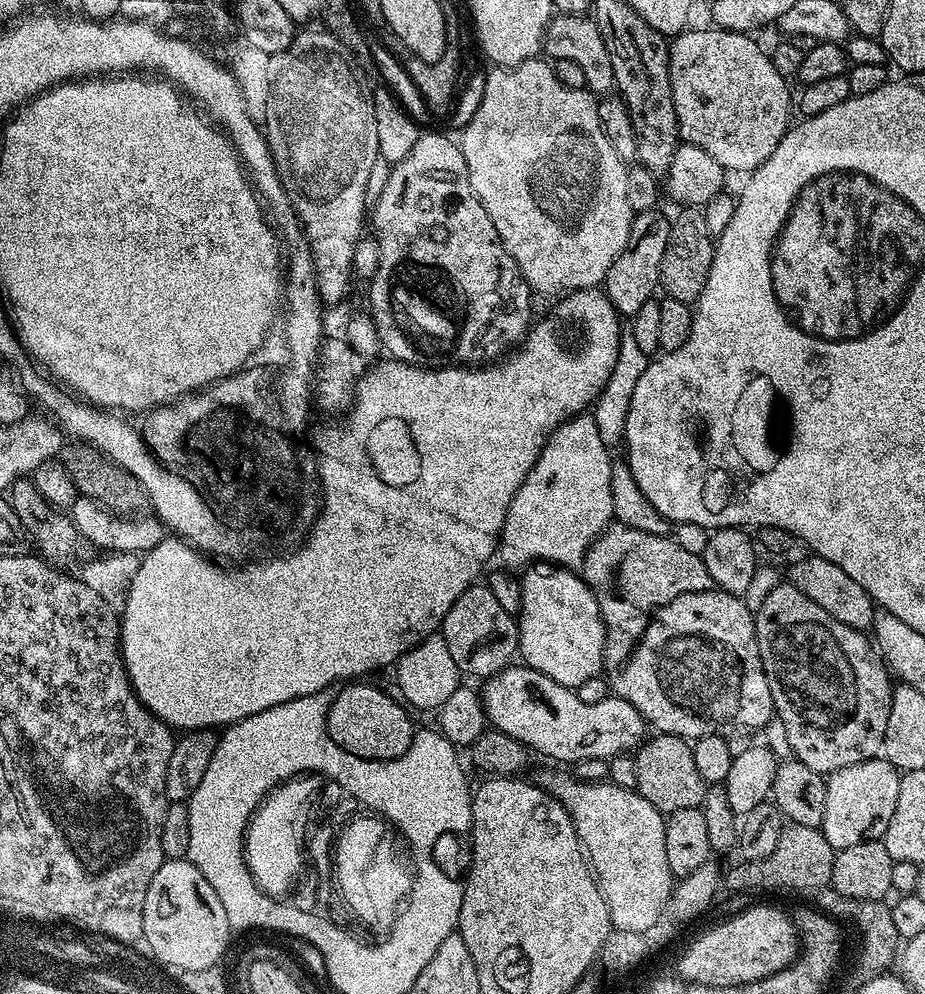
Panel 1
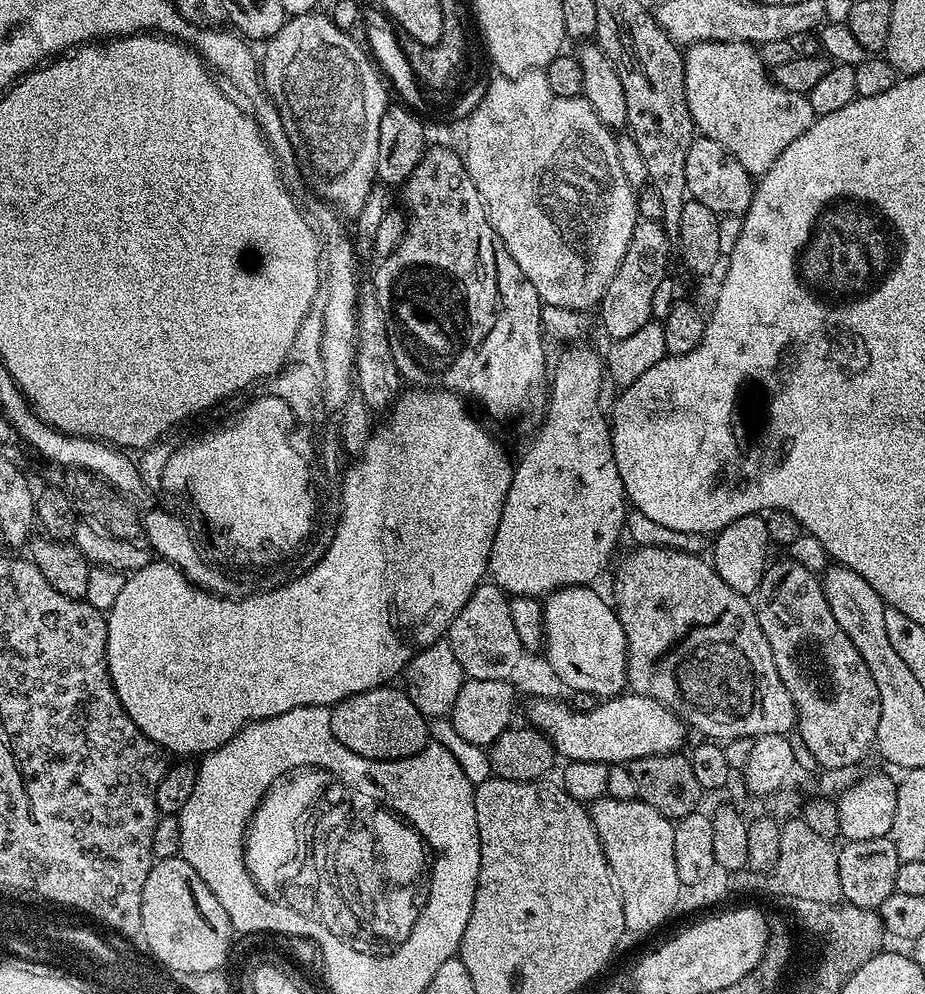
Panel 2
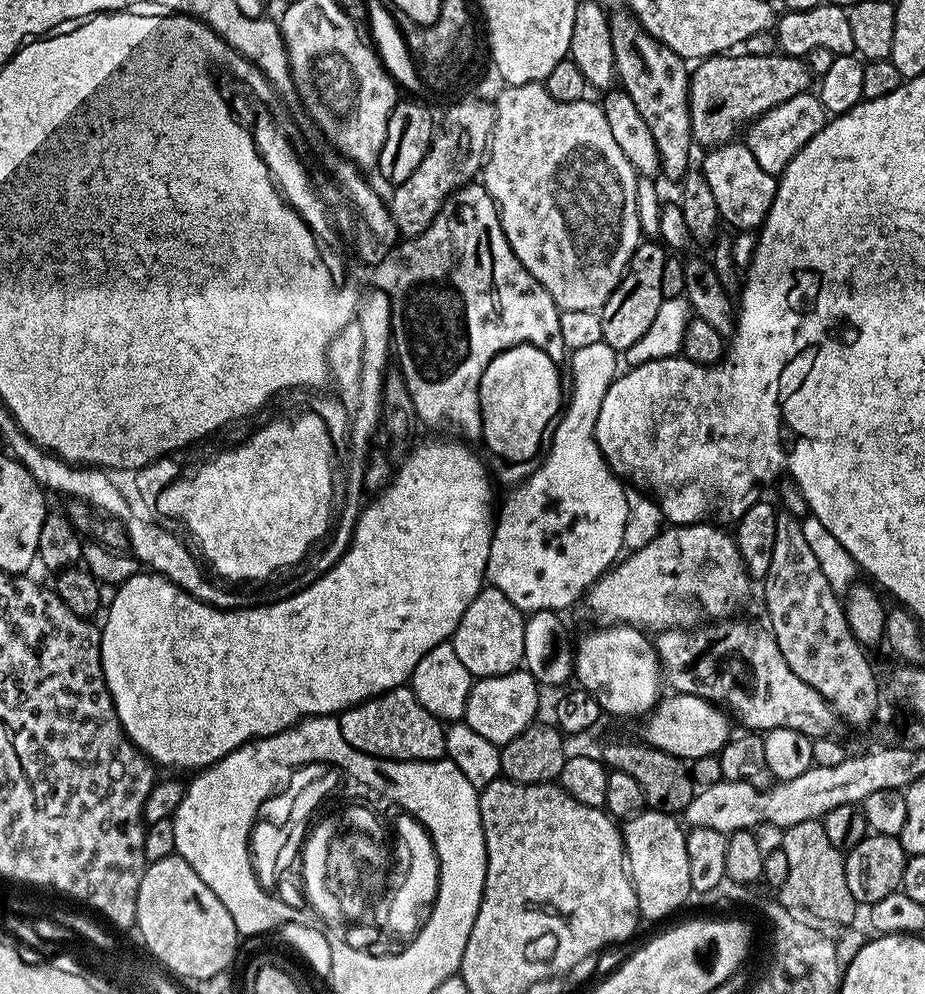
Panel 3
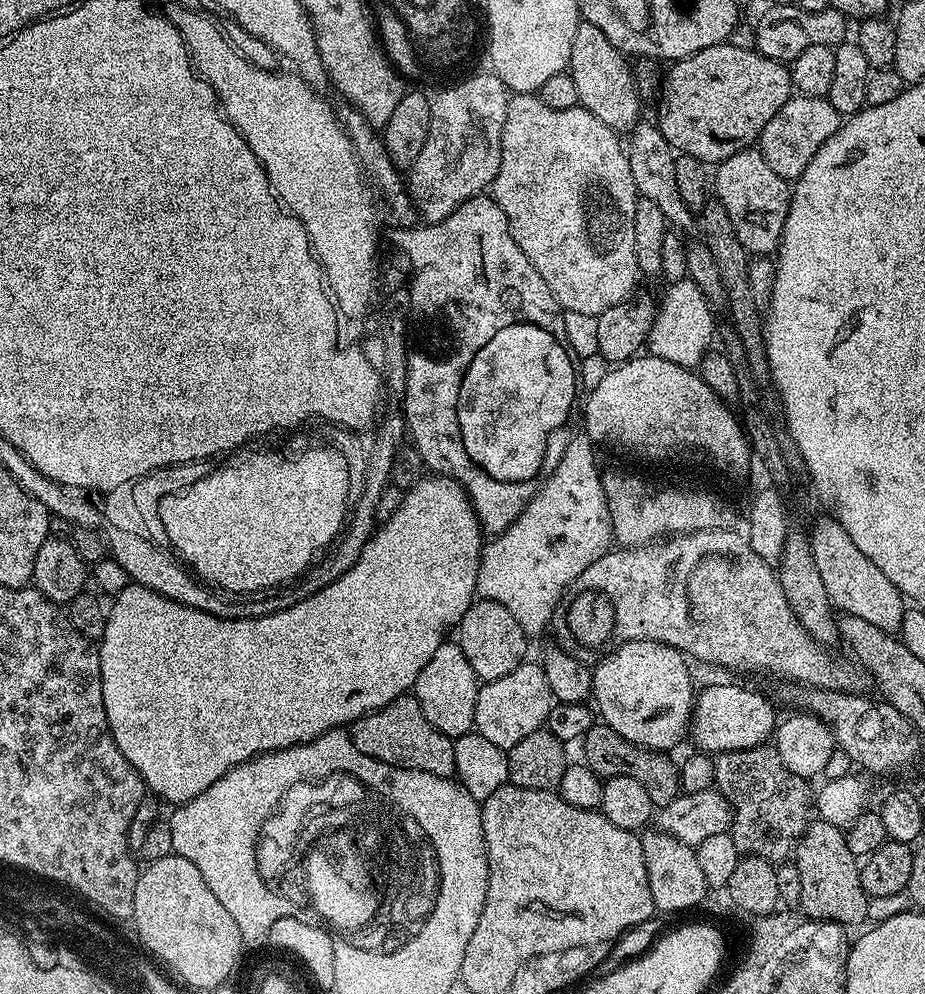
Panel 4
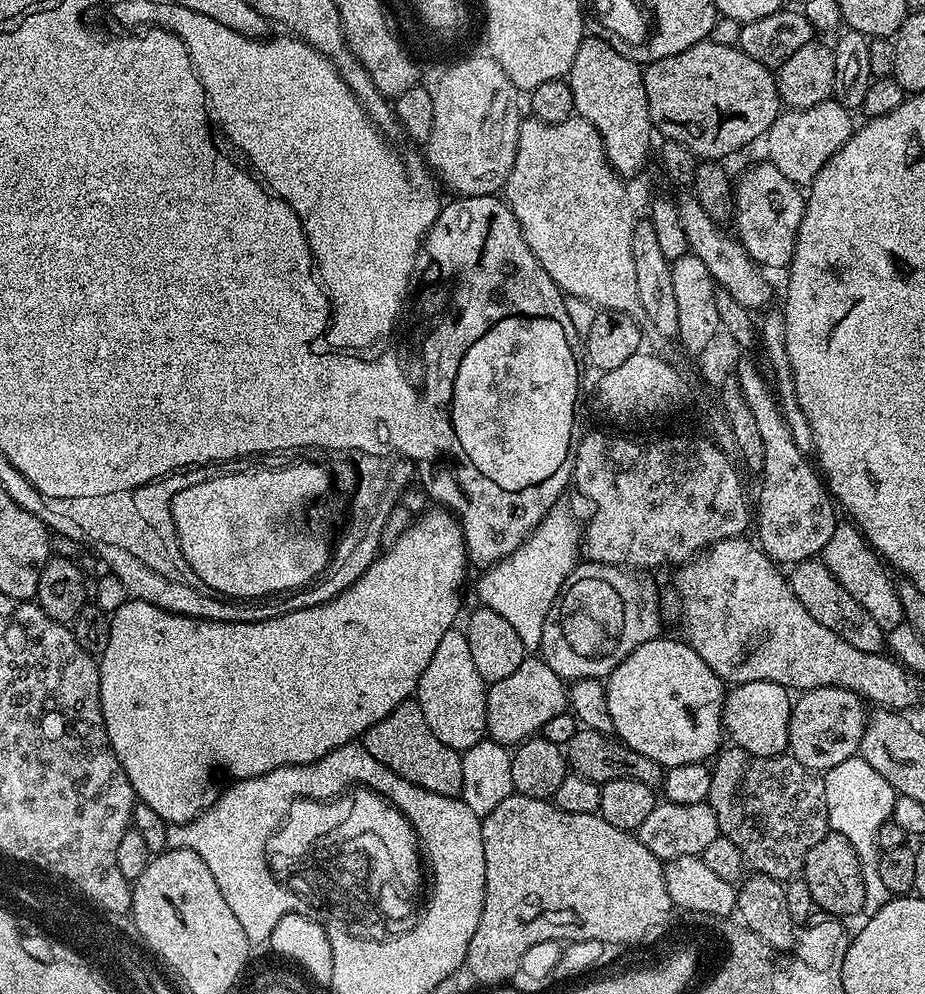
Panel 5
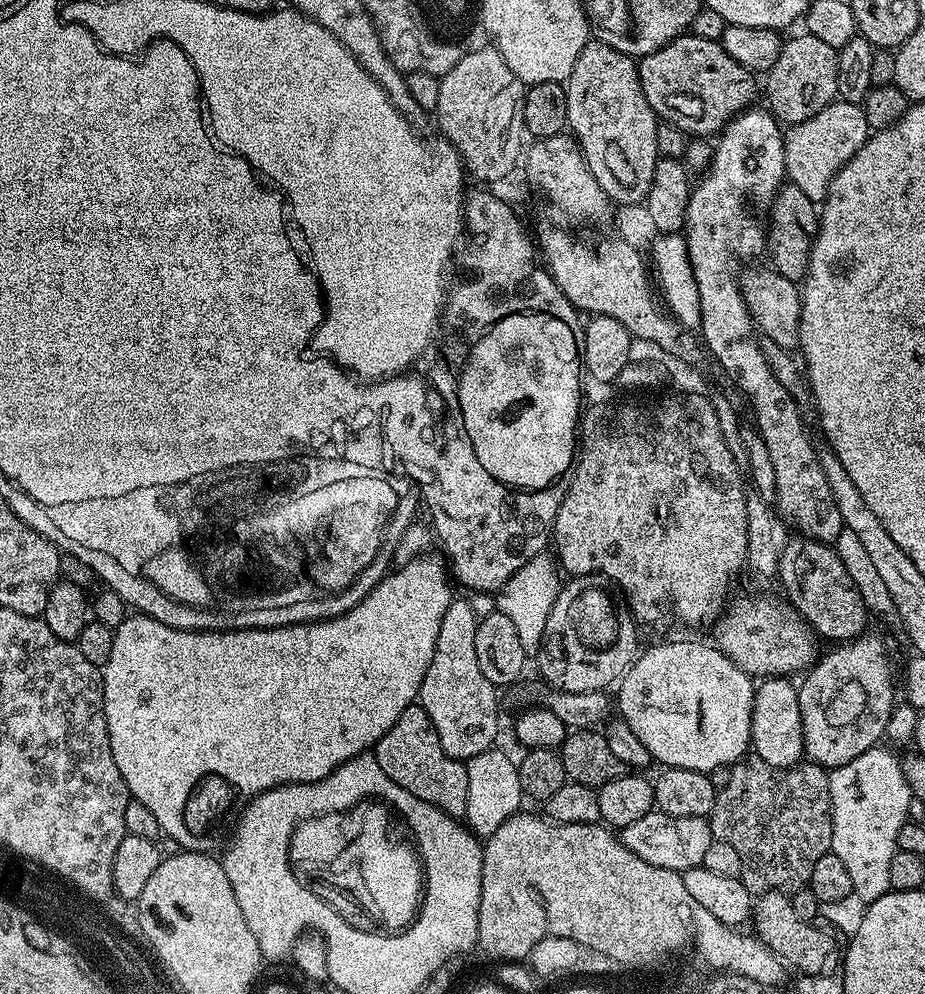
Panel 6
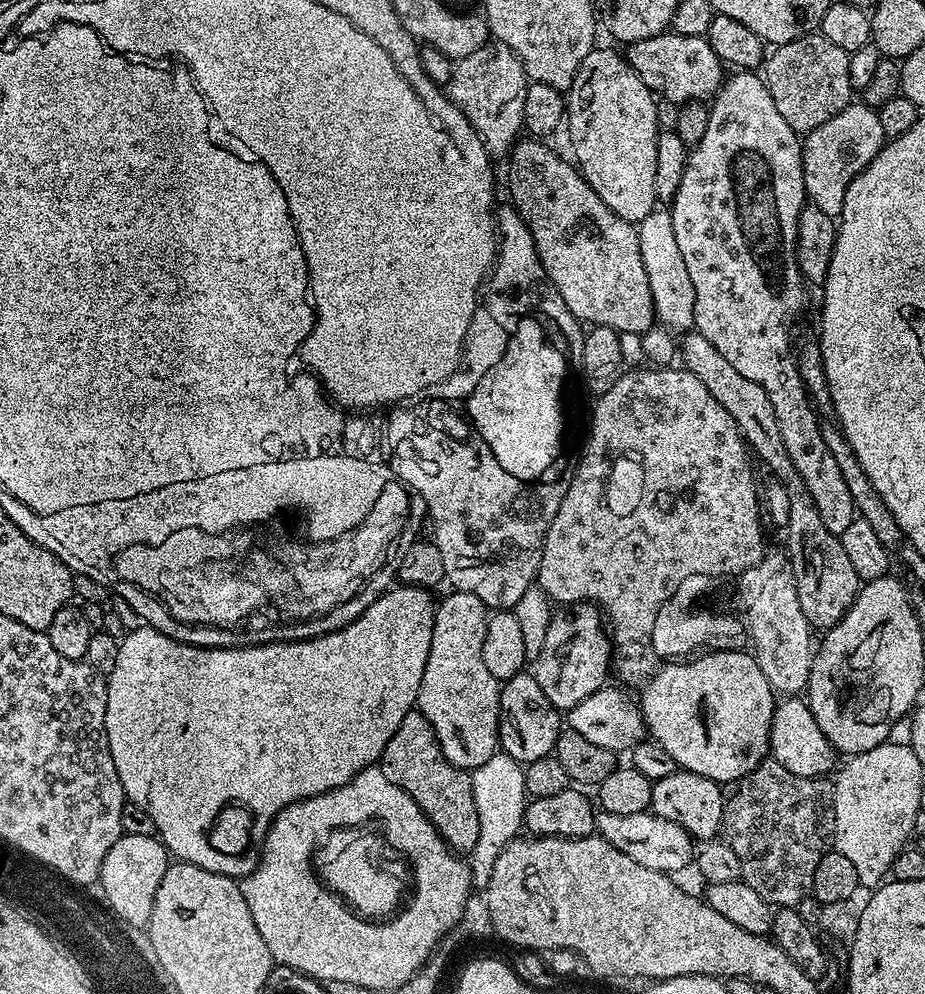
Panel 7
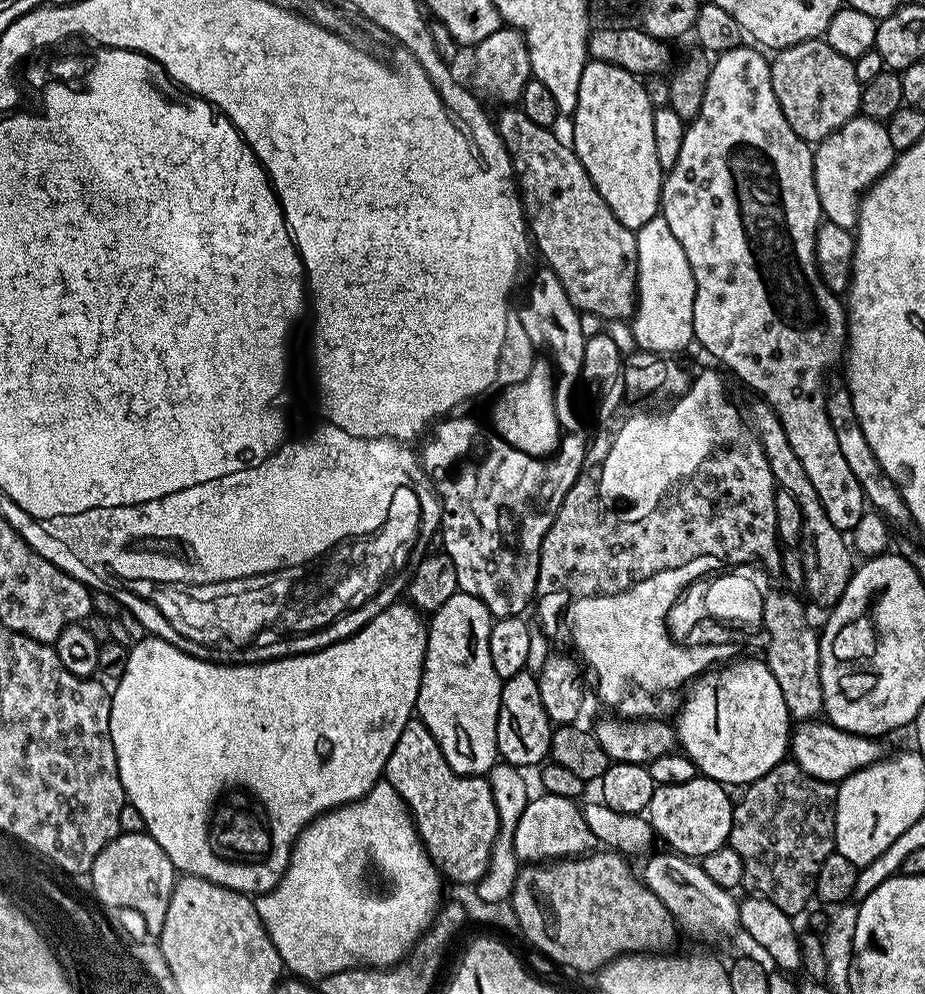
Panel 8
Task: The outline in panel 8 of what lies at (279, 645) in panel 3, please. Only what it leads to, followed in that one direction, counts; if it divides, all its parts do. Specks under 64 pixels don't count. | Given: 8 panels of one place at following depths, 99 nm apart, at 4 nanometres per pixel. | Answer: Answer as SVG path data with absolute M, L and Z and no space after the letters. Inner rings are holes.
M397 602L370 618L358 634L342 642L334 642L334 646L326 646L305 656L262 660L259 664L218 664L215 660L200 660L157 636L148 634L143 638L145 640L137 639L127 649L125 673L115 681L110 692L110 738L114 742L118 778L124 787L127 803L142 814L144 831L154 838L154 842L158 842L158 846L162 846L162 850L166 850L166 858L170 858L177 873L206 878L206 882L214 882L235 892L263 894L272 891L284 879L288 865L292 863L294 845L309 824L334 808L355 804L383 777L390 750L394 750L402 730L406 730L406 722L414 718L428 645L428 625L425 617L411 603Z

